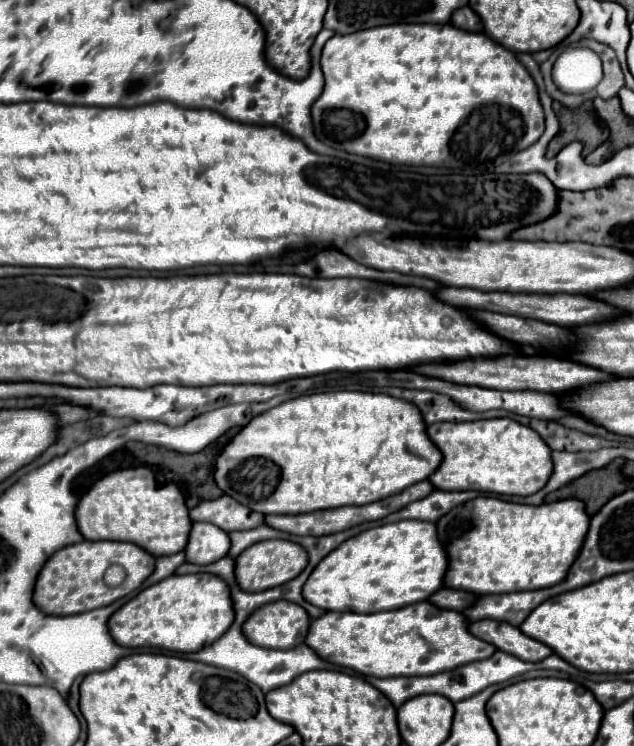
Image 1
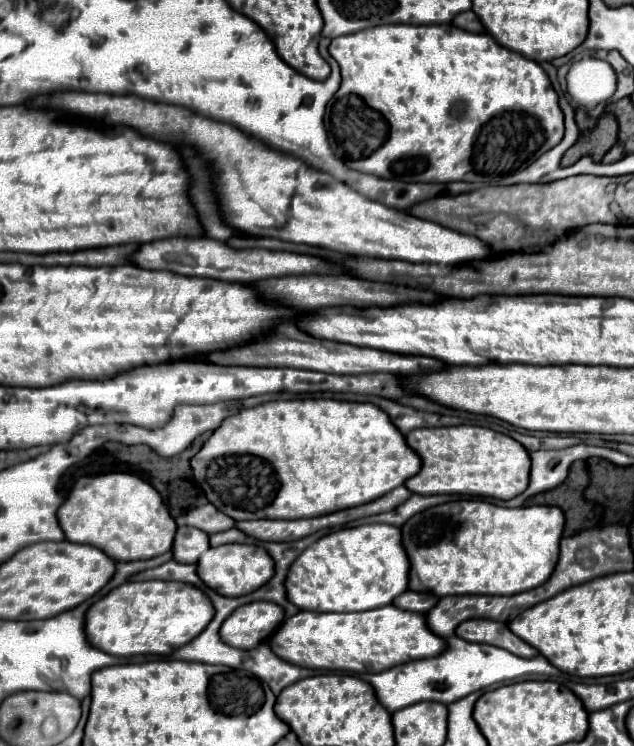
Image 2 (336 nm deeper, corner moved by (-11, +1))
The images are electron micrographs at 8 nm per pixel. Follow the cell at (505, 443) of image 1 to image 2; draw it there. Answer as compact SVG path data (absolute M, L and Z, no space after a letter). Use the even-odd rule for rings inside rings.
M449 426L449 428L419 428L409 432L407 444L419 452L423 462L421 472L407 480L405 486L411 486L415 494L471 494L471 496L491 496L499 500L511 500L519 496L529 486L531 456L523 444L517 440L493 432L483 426Z

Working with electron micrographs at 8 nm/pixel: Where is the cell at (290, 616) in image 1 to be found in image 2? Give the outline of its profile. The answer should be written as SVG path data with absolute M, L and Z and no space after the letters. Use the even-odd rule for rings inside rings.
M253 602L245 604L221 626L221 638L229 646L251 650L265 642L285 620L285 610L275 602Z

